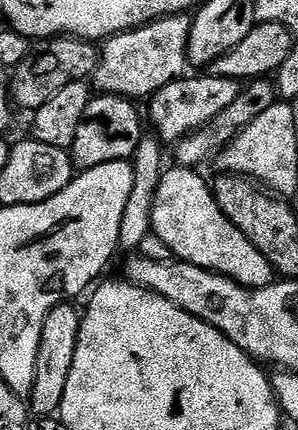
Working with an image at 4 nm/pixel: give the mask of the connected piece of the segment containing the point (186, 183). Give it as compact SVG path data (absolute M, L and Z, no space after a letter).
M172 166L163 173L156 196L153 198L151 231L167 246L175 259L185 260L194 266L202 266L221 276L229 276L247 288L261 288L276 283L278 274L262 258L261 252L254 247L254 242L238 230L222 214L218 202L212 193L212 185L200 177L195 168Z

